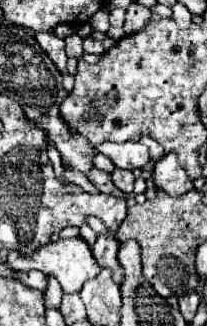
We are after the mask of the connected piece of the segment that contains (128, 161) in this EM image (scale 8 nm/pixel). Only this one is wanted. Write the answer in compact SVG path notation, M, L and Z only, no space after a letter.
M125 141L125 143L103 143L97 147L99 153L109 157L121 169L139 169L149 163L149 149L139 141Z

